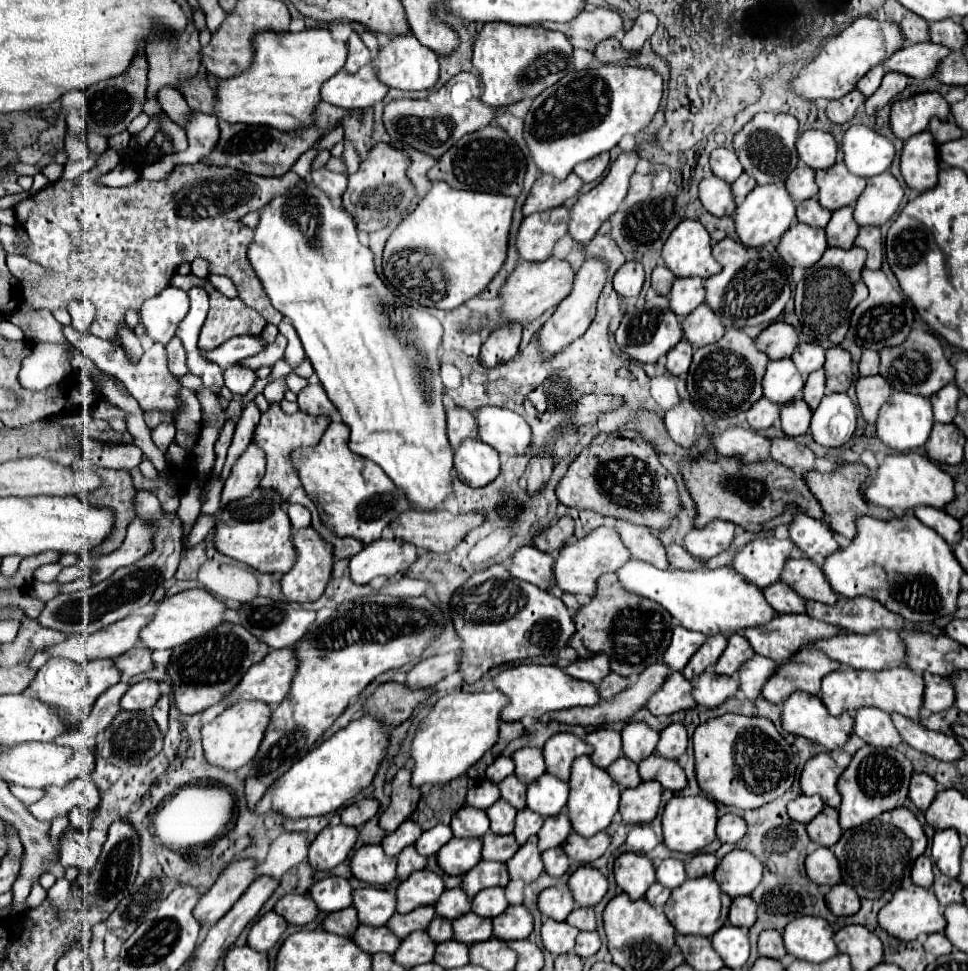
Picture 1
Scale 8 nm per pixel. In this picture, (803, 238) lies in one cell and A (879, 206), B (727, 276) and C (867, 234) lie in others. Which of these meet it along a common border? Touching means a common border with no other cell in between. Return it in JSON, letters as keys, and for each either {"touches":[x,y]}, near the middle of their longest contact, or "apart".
{"A":"apart","B":{"touches":[783,260]},"C":"apart"}

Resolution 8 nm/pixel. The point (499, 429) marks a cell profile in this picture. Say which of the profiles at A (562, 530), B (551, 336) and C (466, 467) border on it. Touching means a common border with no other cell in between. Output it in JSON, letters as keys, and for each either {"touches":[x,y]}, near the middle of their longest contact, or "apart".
{"A":"apart","B":"apart","C":{"touches":[490,446]}}

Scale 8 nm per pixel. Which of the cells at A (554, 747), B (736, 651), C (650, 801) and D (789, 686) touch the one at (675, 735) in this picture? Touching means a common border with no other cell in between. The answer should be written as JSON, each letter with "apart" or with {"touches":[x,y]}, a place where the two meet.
{"A":"apart","B":"apart","C":"apart","D":"apart"}

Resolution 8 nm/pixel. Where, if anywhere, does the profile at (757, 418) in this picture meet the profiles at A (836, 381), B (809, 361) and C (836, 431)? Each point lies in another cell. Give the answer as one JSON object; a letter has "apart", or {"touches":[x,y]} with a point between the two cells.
{"A":"apart","B":"apart","C":"apart"}

